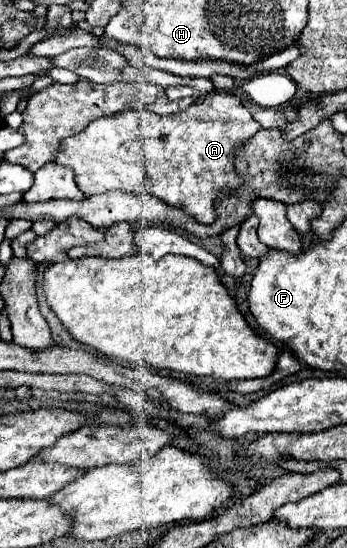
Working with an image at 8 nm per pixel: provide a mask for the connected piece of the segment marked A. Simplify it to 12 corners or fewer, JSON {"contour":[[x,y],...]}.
{"contour":[[211,91],[63,139],[85,197],[151,193],[213,223],[261,125]]}

